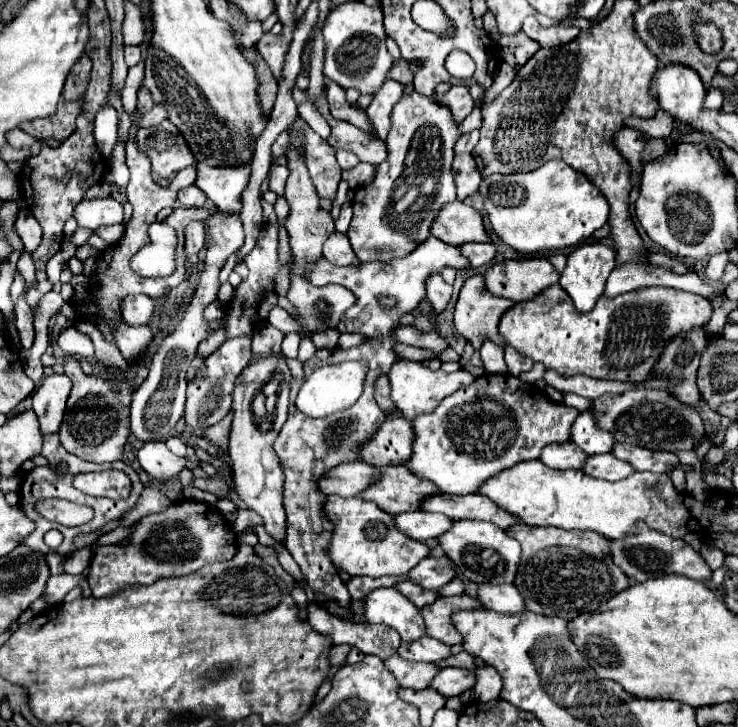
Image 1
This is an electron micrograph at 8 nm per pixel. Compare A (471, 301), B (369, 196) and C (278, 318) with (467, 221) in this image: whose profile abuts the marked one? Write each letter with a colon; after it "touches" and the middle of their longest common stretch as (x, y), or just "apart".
A: apart
B: touches (438, 212)
C: apart

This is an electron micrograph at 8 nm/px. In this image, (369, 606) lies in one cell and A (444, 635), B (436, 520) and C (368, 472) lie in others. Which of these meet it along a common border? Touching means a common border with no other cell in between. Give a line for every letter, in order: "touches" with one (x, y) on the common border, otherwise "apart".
A: touches (423, 621)
B: apart
C: apart

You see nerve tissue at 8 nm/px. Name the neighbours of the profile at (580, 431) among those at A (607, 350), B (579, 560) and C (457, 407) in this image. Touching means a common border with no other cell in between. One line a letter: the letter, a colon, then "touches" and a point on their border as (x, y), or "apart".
A: apart
B: apart
C: touches (571, 425)

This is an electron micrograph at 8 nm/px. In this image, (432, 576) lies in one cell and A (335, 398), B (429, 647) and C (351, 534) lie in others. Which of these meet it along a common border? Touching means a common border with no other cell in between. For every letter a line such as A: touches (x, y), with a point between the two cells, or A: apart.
A: apart
B: apart
C: touches (416, 564)

